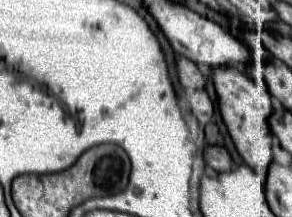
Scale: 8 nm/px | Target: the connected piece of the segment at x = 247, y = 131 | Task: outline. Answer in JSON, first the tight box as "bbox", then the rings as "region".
{"bbox":[213,67,273,183],"region":[[[225,67],[225,69],[213,69],[213,81],[219,95],[219,109],[223,115],[223,121],[229,129],[229,135],[243,157],[247,165],[253,167],[257,177],[265,183],[267,181],[267,169],[273,161],[273,149],[271,149],[271,127],[269,117],[273,113],[271,95],[265,85],[257,85],[247,73],[239,71],[237,67]]]}

